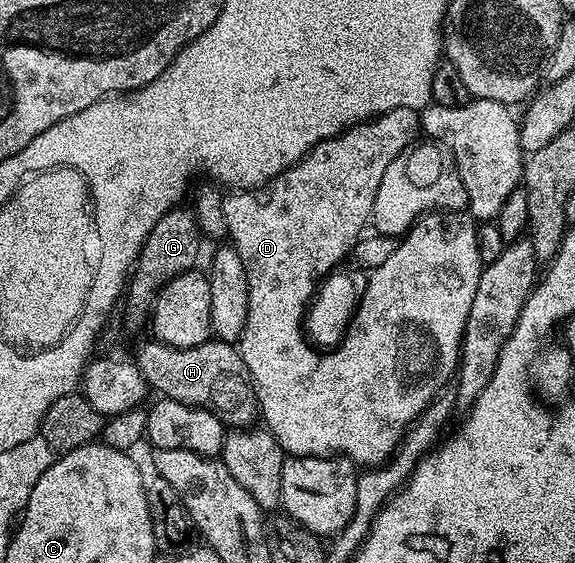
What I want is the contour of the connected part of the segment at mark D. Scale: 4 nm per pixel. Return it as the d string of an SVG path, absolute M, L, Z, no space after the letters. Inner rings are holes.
M416 109L389 110L364 123L354 124L340 136L330 136L327 140L321 141L312 152L307 153L292 168L285 169L270 184L254 190L235 190L224 195L223 209L227 223L227 236L237 250L237 254L241 254L241 262L245 266L245 278L249 282L249 314L245 318L245 330L237 342L237 347L249 370L251 382L255 386L262 423L267 431L277 438L284 453L292 456L346 456L348 460L354 460L359 466L382 466L396 455L403 437L407 435L407 429L419 419L425 406L429 406L431 400L450 385L447 384L450 380L452 383L456 379L459 358L463 350L465 326L469 322L469 310L477 294L479 275L485 267L477 254L476 221L472 220L466 211L432 211L415 221L409 229L407 244L403 244L403 248L399 248L399 252L395 252L395 256L391 256L391 260L387 260L387 264L379 268L379 276L371 280L371 292L367 292L367 300L363 300L363 312L359 312L359 320L355 320L355 328L351 328L351 340L347 340L347 348L343 348L339 356L327 356L327 360L319 360L319 356L311 356L311 352L303 348L303 340L299 340L299 328L295 328L295 324L299 324L299 308L303 308L303 300L307 300L307 292L311 292L311 280L315 280L315 276L319 276L323 268L331 268L331 264L335 264L337 253L343 252L343 248L351 244L351 236L355 236L355 232L359 232L359 227L365 226L372 219L374 199L377 197L385 168L406 148L416 143L420 132L421 116Z

